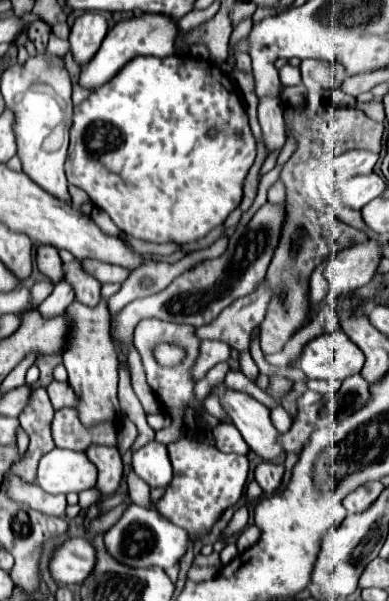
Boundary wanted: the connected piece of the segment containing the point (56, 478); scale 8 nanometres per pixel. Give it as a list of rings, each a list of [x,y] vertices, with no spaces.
[[[53,449],[39,461],[37,485],[47,493],[81,493],[95,487],[97,467],[85,453]]]

